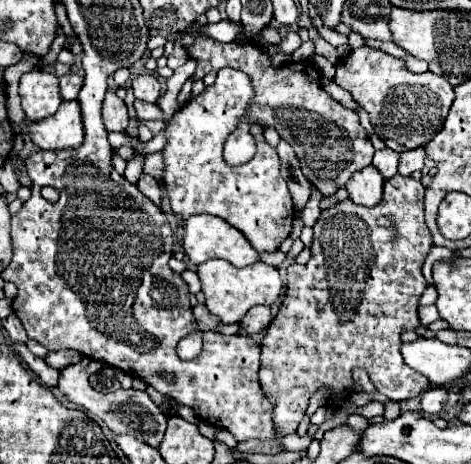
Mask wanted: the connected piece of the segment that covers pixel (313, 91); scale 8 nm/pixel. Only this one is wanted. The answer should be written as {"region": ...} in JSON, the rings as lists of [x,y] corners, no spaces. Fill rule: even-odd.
{"region":[[[198,38],[188,50],[188,54],[198,60],[198,68],[192,78],[204,78],[208,72],[218,72],[220,66],[246,72],[256,92],[256,100],[250,104],[246,120],[260,122],[262,126],[274,126],[278,134],[294,146],[304,176],[324,196],[336,194],[336,190],[344,188],[356,170],[372,164],[374,148],[368,142],[358,114],[326,94],[320,84],[320,74],[314,70],[312,62],[288,62],[280,68],[272,68],[270,58],[260,52],[262,50],[254,42],[224,44],[210,38]]]}

